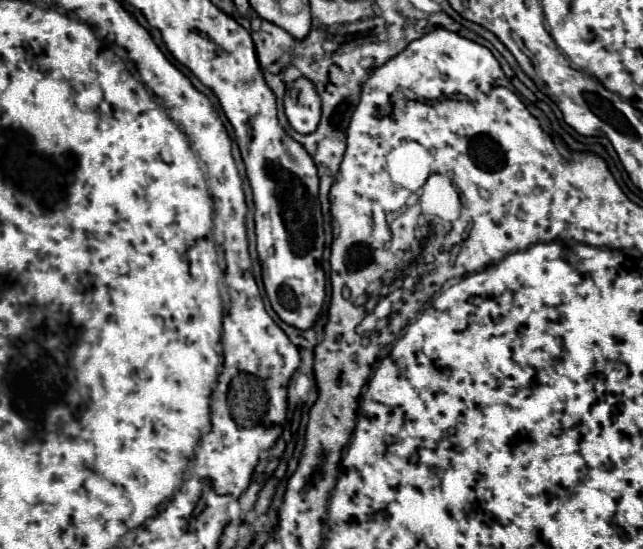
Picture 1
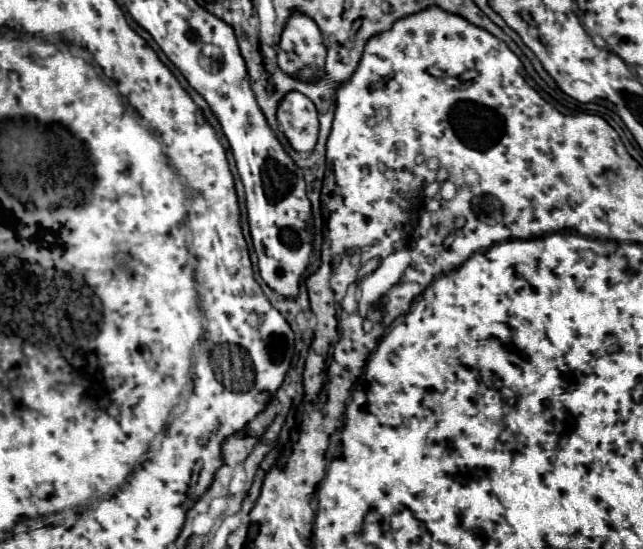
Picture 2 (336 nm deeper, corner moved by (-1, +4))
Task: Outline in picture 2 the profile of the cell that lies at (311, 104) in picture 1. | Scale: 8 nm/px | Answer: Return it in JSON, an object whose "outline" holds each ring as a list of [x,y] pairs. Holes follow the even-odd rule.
{"outline":[[[297,91],[283,97],[277,109],[277,121],[295,151],[313,151],[319,133],[319,113],[315,105]]]}

